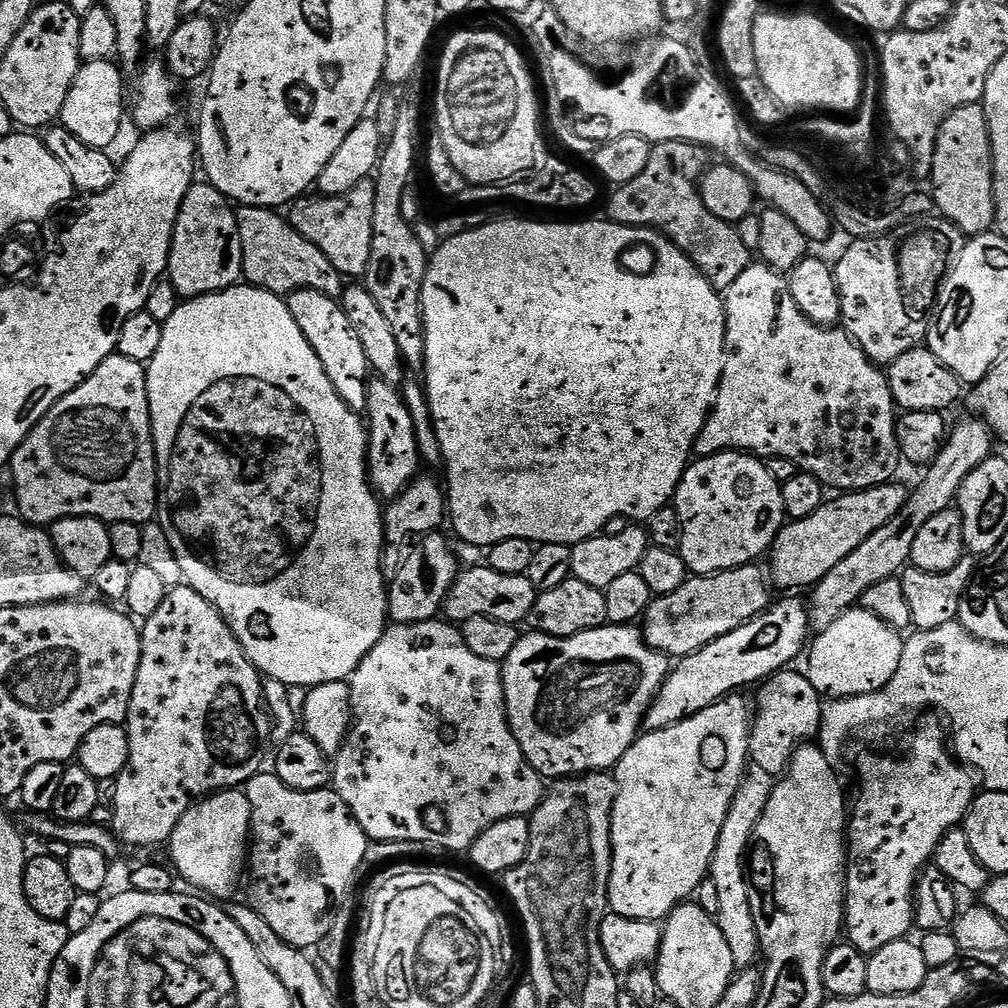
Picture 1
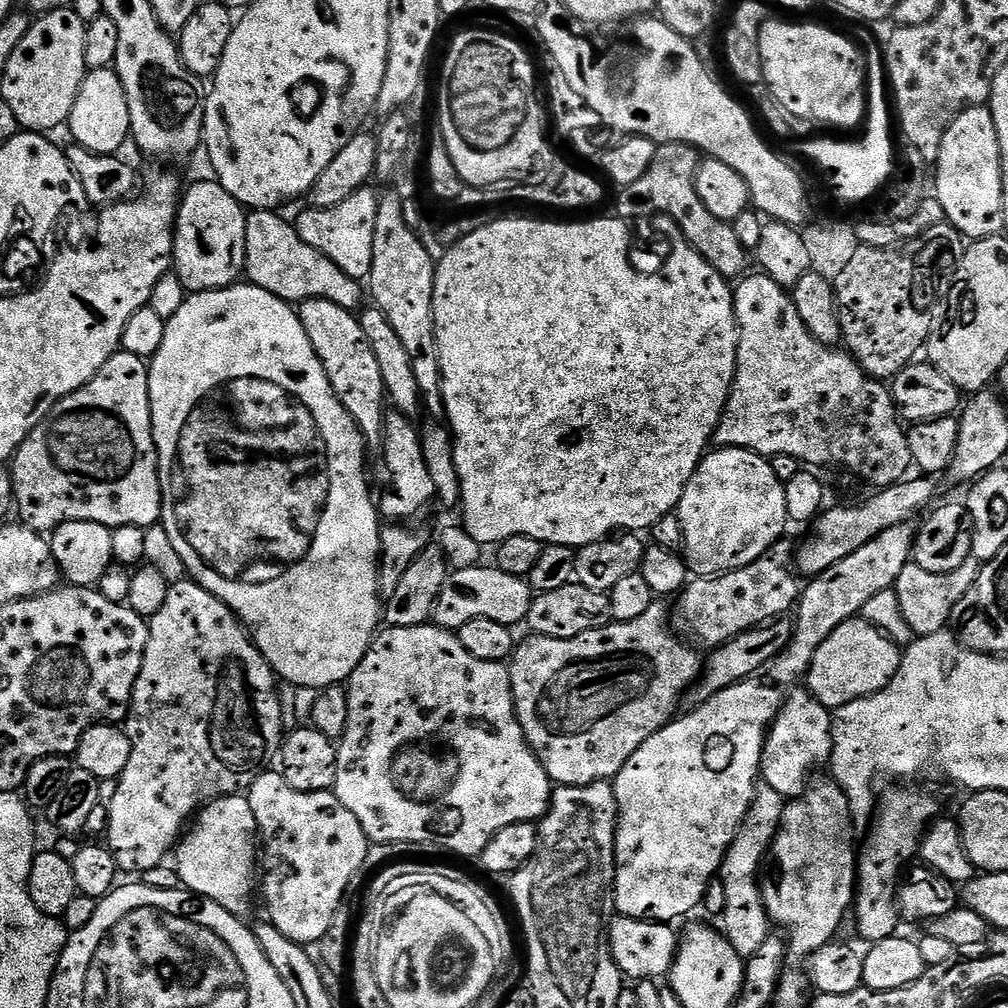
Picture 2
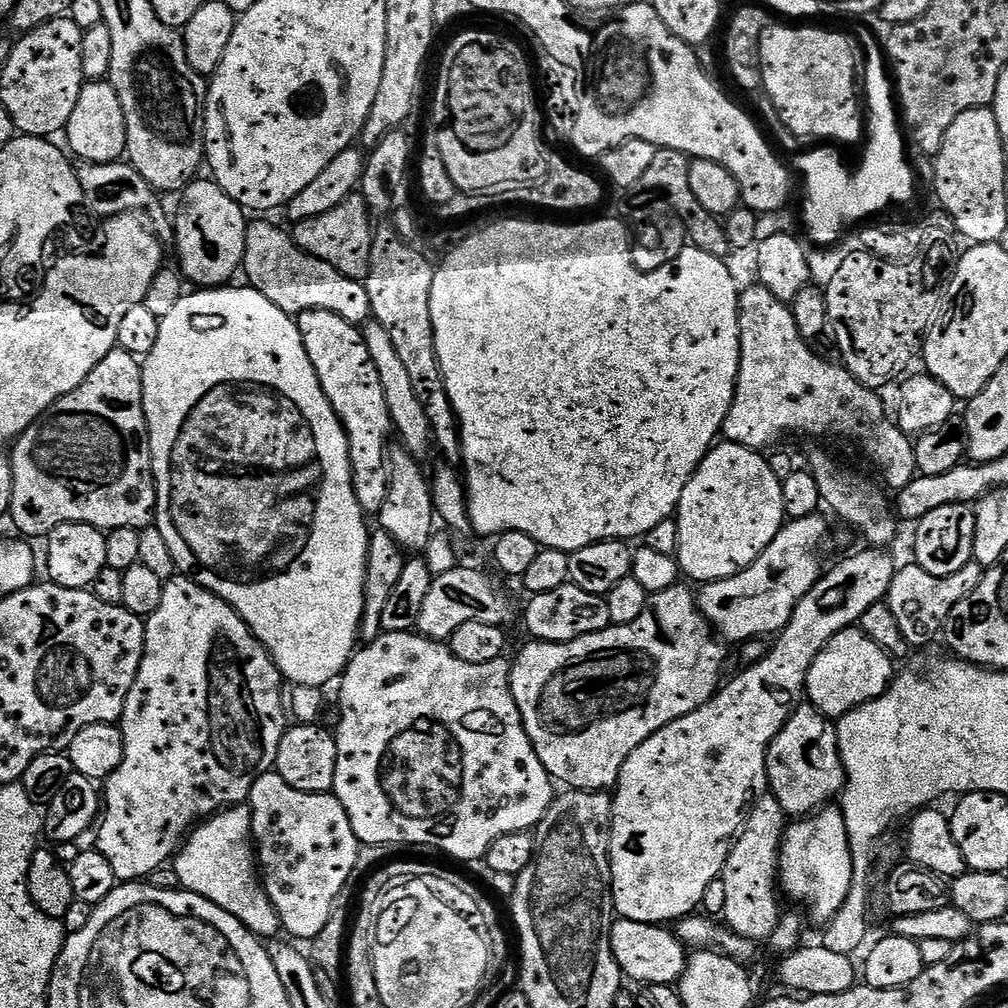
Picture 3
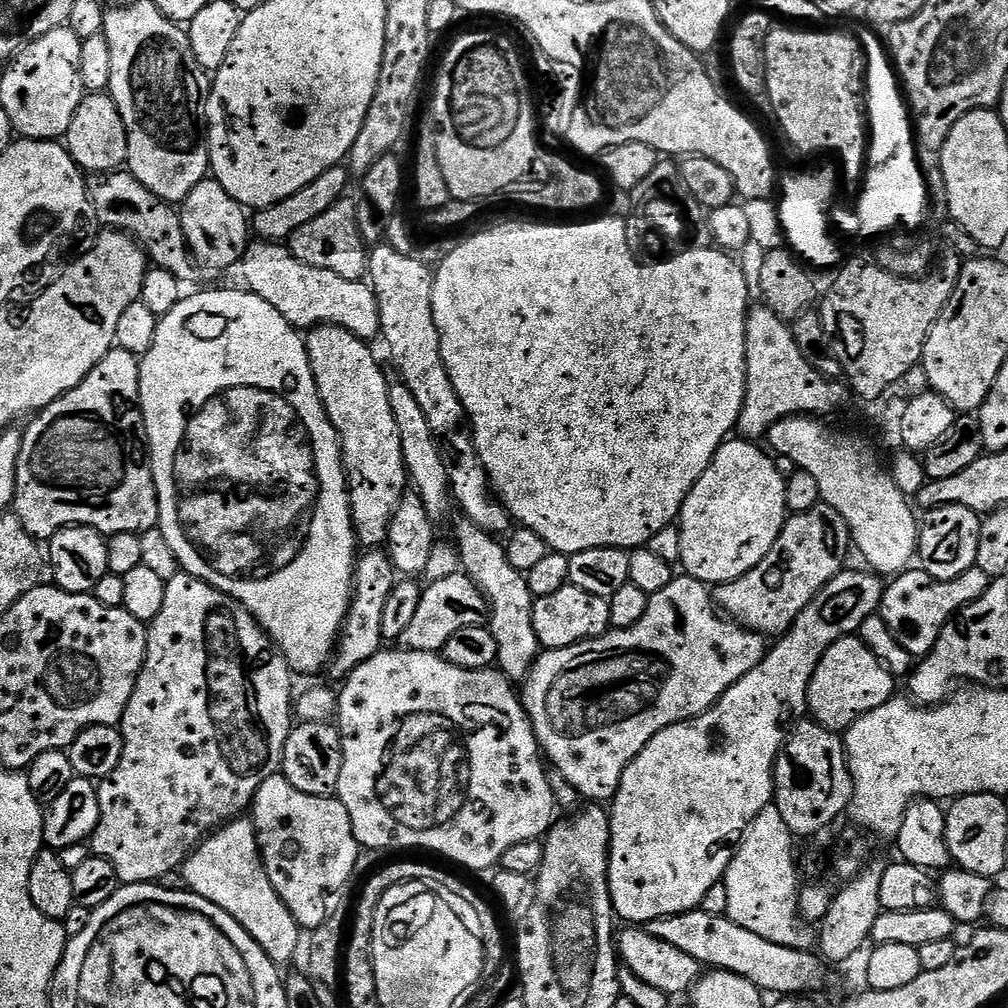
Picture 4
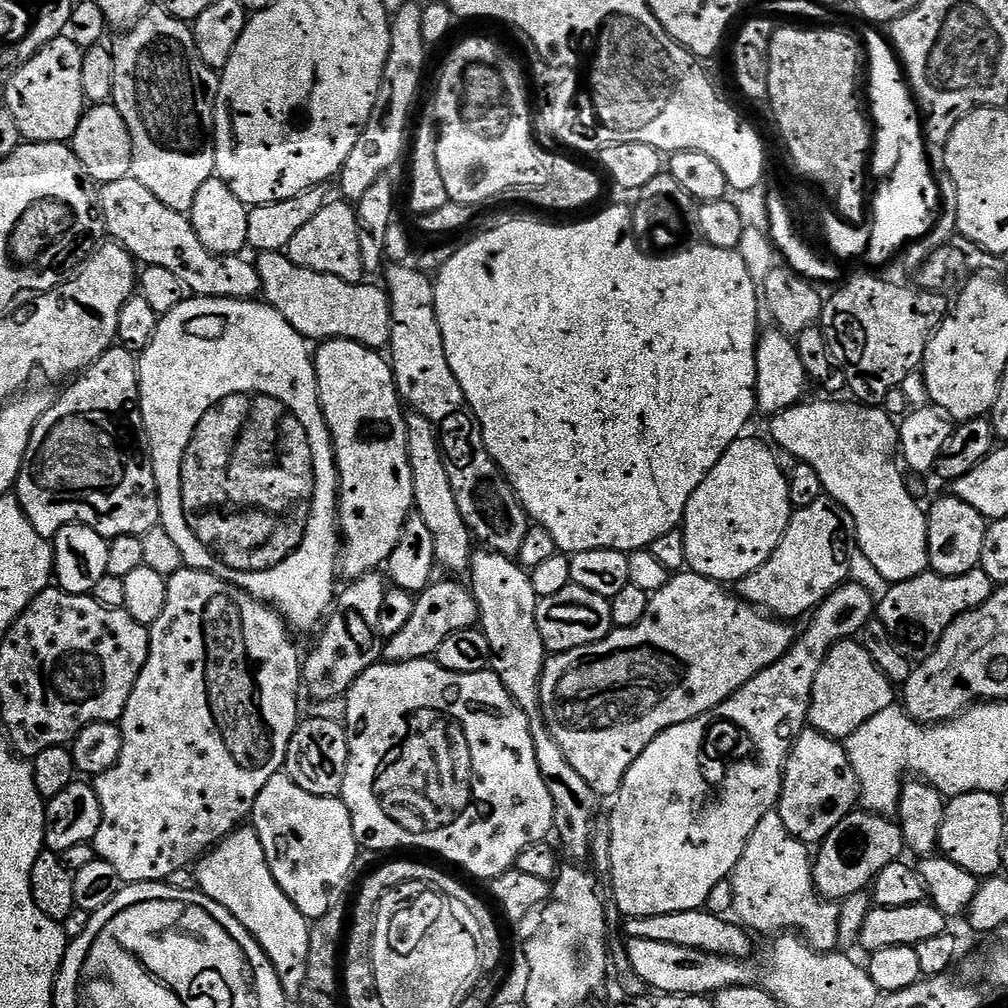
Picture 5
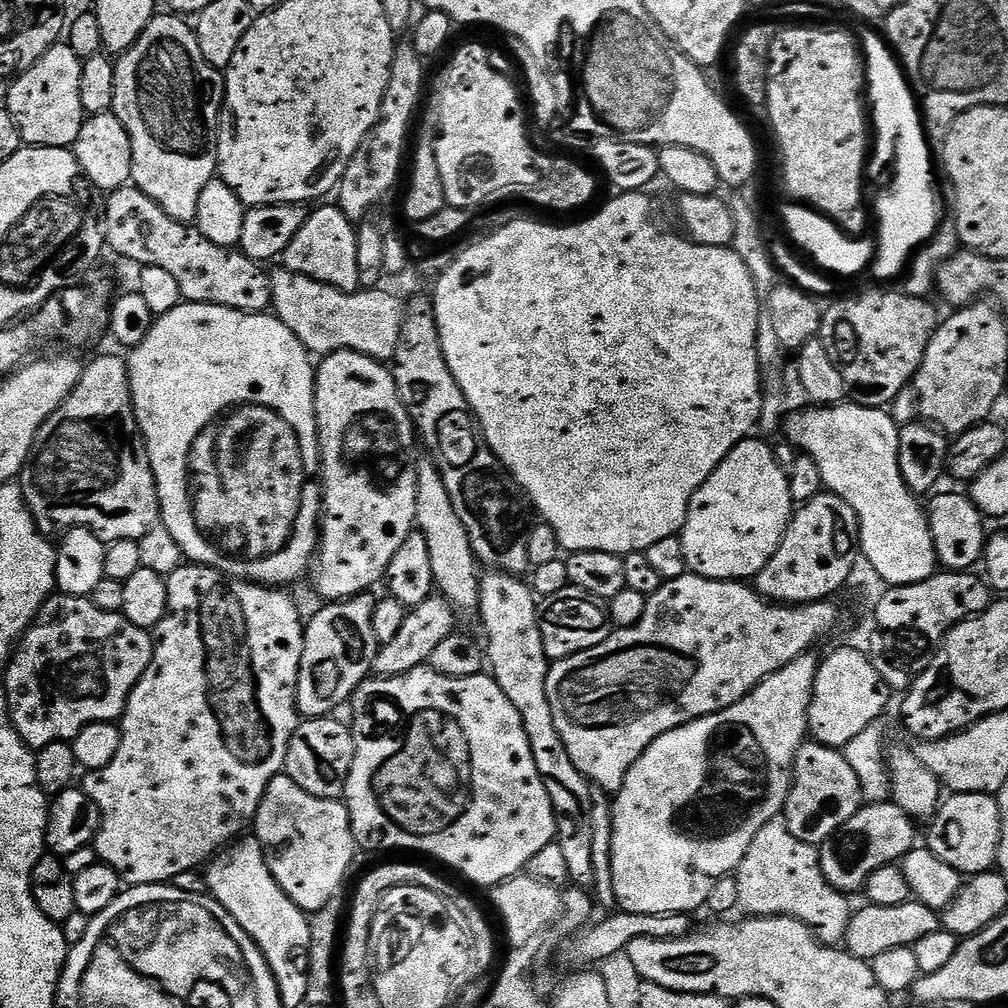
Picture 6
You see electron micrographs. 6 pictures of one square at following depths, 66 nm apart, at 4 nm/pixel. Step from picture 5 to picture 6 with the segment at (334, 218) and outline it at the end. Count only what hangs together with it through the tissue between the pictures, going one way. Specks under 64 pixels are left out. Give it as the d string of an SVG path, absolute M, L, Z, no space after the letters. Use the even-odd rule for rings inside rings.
M338 206L313 211L302 226L302 230L294 234L294 242L286 246L282 264L291 272L297 272L306 278L314 278L343 292L357 291L360 288L360 275L358 274L358 242L353 221L348 220Z

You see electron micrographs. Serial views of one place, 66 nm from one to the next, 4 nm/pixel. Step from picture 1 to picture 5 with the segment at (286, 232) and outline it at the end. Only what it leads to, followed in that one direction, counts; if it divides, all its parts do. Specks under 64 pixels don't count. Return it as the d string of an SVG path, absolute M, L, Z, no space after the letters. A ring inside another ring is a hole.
M262 252L255 257L254 263L258 270L262 296L272 305L290 326L305 341L323 342L326 340L353 340L364 344L367 348L384 350L388 348L388 339L392 329L392 307L388 301L387 291L383 287L375 288L369 282L351 284L342 278L334 278L334 274L318 274L314 270L306 270L302 266L294 266L284 252Z

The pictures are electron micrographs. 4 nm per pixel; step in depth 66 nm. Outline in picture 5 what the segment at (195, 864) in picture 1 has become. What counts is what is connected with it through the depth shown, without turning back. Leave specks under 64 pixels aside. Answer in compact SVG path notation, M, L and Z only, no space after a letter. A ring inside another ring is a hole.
M251 826L235 828L225 840L220 841L215 848L209 848L200 857L194 871L199 891L208 896L213 905L220 905L229 912L236 923L241 924L258 941L260 948L274 966L284 993L290 998L296 998L300 991L305 991L310 958L310 921L297 910L294 902L290 902L282 886L274 882L274 874L270 874L270 866L266 862L266 850L262 850L262 842L256 829Z

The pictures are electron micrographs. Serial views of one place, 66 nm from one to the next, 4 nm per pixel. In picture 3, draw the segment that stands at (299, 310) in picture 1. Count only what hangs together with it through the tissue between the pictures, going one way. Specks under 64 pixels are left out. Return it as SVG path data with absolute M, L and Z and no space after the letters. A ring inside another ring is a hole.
M308 310L303 312L301 316L295 317L297 326L300 328L302 334L302 342L306 346L306 354L310 358L310 362L314 366L314 370L318 374L318 382L322 386L322 390L326 394L326 398L330 402L330 406L334 406L334 410L338 414L338 418L342 422L344 431L348 434L348 441L350 442L350 456L352 458L352 485L356 491L356 497L360 503L361 508L365 513L376 514L379 513L388 497L388 487L392 482L392 470L390 467L390 443L388 439L393 439L394 429L392 426L392 419L390 418L390 410L386 406L386 394L382 390L382 378L378 378L378 366L374 366L374 362L370 358L370 350L366 350L366 342L364 341L363 331L357 325L346 322L346 318L338 318L338 314L334 314L330 310Z

